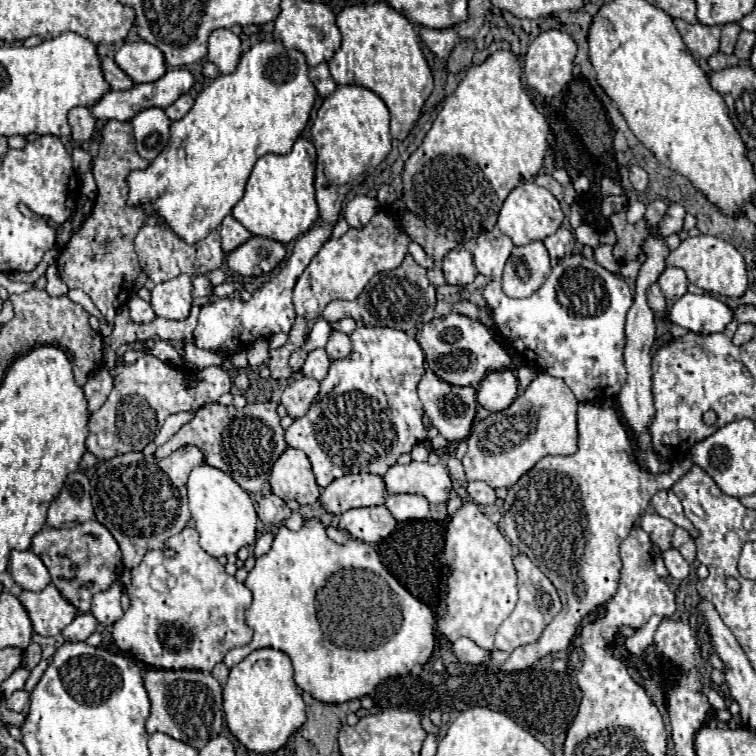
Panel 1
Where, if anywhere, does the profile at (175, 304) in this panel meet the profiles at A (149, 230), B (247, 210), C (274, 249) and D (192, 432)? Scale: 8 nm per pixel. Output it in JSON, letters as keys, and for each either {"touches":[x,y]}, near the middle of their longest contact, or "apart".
{"A":{"touches":[178,275]},"B":"apart","C":"apart","D":"apart"}

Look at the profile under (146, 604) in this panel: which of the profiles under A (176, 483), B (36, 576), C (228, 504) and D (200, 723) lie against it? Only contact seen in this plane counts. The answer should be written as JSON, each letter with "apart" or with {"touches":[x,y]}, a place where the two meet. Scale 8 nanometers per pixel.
{"A":{"touches":[156,548]},"B":"apart","C":{"touches":[202,547]},"D":{"touches":[178,669]}}

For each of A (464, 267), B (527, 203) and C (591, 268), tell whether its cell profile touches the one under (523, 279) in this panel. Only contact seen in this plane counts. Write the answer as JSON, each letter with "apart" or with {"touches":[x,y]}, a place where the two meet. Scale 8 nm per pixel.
{"A":"apart","B":{"touches":[529,242]},"C":{"touches":[528,295]}}

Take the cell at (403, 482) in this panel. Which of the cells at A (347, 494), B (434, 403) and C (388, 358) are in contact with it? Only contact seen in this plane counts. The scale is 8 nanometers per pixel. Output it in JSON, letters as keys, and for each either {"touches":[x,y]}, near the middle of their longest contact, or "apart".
{"A":{"touches":[384,485]},"B":"apart","C":{"touches":[388,467]}}

